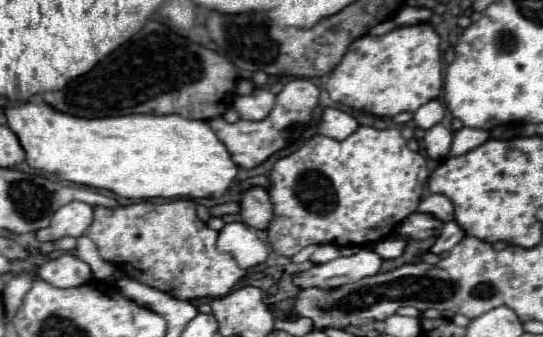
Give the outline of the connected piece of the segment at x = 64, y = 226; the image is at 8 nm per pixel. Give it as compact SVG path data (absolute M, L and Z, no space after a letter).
M68 203L62 209L58 209L52 217L50 227L36 231L36 237L40 243L56 241L60 237L80 237L84 235L86 227L92 223L92 207L86 203Z

